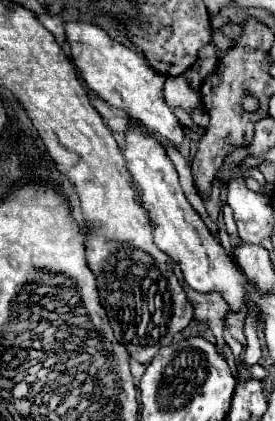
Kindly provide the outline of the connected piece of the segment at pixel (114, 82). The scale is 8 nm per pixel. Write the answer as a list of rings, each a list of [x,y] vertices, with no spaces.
[[[67,22],[65,34],[71,46],[73,62],[93,92],[97,92],[109,106],[149,128],[153,134],[167,138],[175,146],[183,144],[183,128],[163,96],[165,78],[147,64],[143,54],[125,48],[123,44],[109,38],[101,28],[87,22]]]

